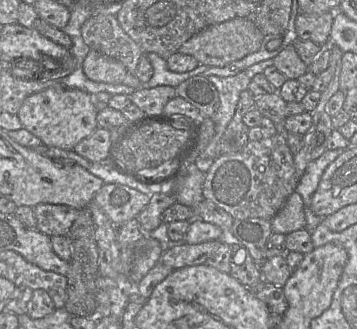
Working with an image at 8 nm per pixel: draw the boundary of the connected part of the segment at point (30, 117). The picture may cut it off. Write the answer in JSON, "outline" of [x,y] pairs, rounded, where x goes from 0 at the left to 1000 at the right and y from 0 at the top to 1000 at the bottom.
{"outline":[[[132,267],[78,292],[50,337],[62,389],[106,416],[118,435],[137,447],[207,456],[207,447],[232,422],[252,413],[277,383],[272,374],[272,334],[261,316],[258,286],[210,267]]]}

